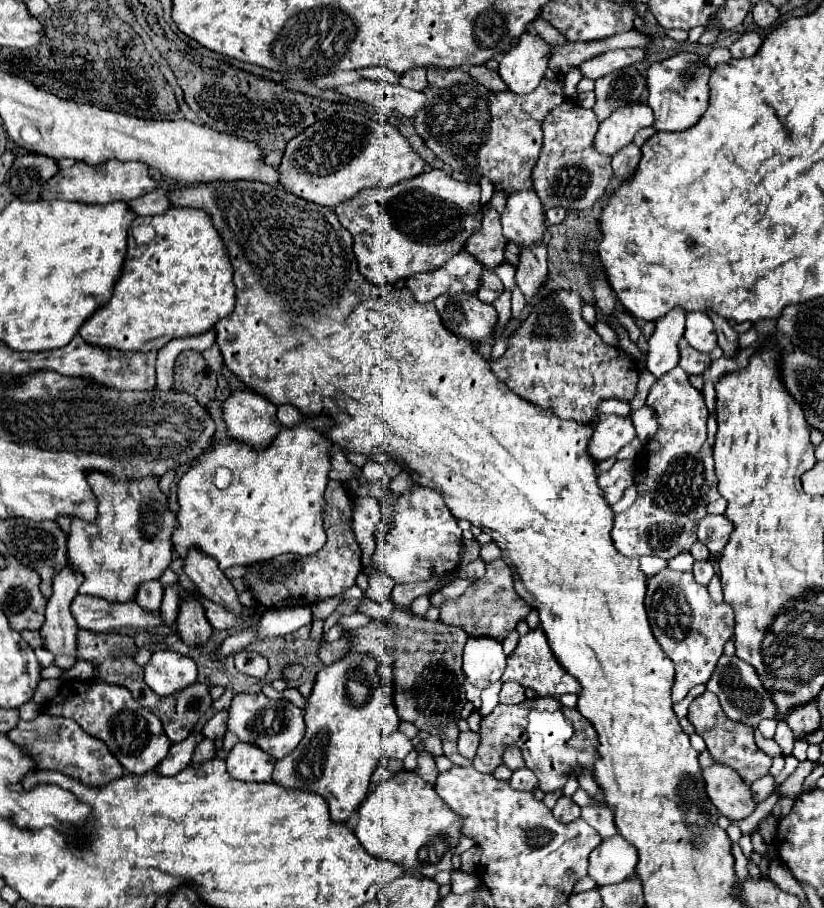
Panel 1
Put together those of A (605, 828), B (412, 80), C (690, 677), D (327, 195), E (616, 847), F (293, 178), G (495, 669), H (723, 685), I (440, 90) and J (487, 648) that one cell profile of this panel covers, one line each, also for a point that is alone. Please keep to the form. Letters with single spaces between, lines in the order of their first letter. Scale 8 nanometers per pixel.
A
B
C
D F
E
G J
H
I

